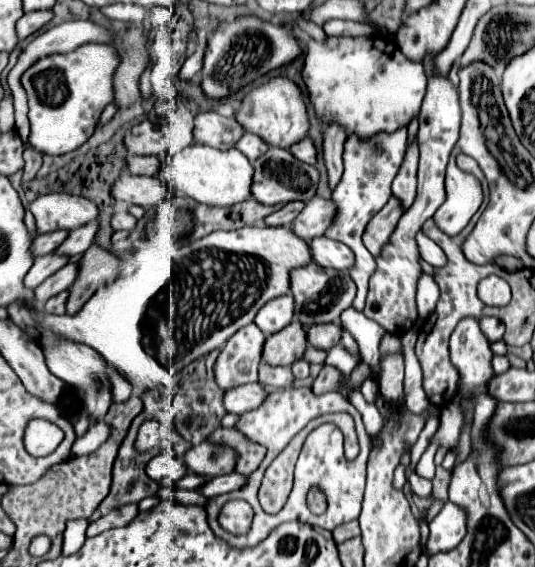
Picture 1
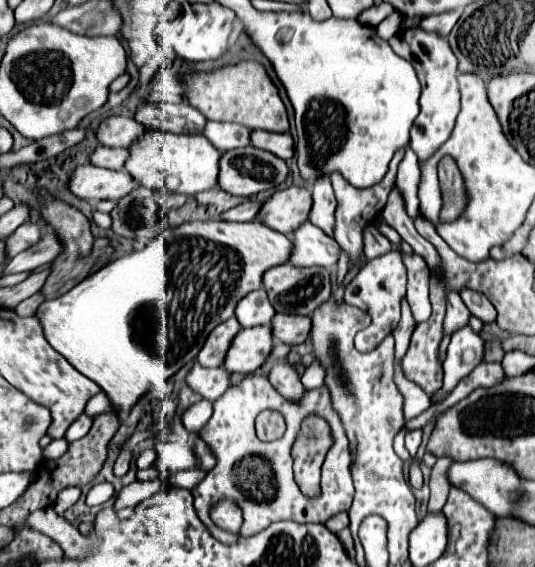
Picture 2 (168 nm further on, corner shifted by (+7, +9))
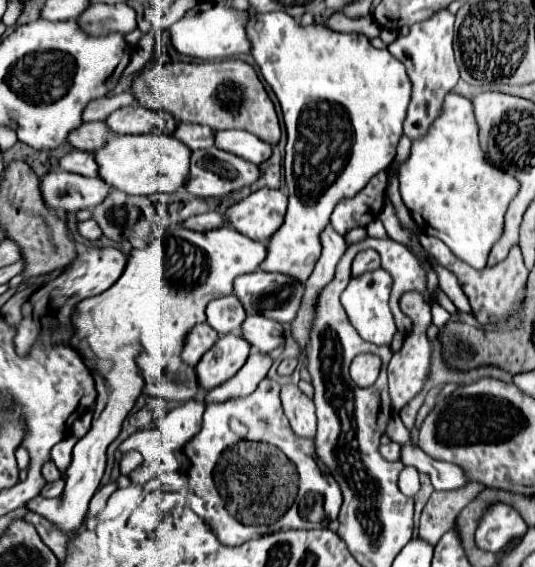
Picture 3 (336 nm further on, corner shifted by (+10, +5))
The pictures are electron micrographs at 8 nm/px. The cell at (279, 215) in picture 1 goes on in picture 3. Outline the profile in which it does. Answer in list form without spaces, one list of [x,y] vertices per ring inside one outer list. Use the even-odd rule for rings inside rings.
[[[208,212],[208,214],[200,214],[200,216],[192,216],[188,228],[204,232],[204,230],[214,230],[224,226],[224,216],[222,212]]]

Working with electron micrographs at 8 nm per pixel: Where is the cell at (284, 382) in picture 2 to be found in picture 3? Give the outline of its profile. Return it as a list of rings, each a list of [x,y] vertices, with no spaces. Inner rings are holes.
[[[284,384],[280,398],[282,398],[284,414],[288,416],[296,436],[314,440],[316,436],[314,402],[308,396],[304,396],[296,384]]]

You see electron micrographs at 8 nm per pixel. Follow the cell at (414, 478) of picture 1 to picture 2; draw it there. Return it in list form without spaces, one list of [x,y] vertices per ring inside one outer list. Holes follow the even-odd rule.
[[[401,430],[395,436],[395,444],[393,446],[395,446],[395,454],[399,454],[399,458],[403,458],[403,462],[411,462],[411,454],[405,448],[405,430]]]

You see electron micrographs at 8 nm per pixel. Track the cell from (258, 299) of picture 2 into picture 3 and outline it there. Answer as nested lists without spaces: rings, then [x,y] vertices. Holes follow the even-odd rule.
[[[224,296],[208,302],[206,306],[206,322],[220,334],[238,334],[240,324],[244,322],[246,314],[240,302],[234,296]]]

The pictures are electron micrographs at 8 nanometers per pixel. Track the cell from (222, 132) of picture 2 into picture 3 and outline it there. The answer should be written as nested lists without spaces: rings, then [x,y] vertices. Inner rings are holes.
[[[178,122],[176,130],[174,130],[174,138],[180,138],[180,142],[188,144],[188,148],[192,148],[192,150],[214,146],[214,130],[208,126],[202,126],[202,124]]]

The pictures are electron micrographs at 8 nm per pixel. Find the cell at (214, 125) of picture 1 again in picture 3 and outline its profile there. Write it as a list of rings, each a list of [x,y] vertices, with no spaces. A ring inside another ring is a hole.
[[[138,104],[114,110],[104,120],[104,124],[112,130],[112,134],[148,134],[148,132],[172,134],[176,128],[176,120],[170,114],[160,114]]]

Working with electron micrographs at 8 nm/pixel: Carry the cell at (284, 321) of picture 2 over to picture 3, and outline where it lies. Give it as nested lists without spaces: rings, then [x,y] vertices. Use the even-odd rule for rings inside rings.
[[[248,316],[242,322],[242,338],[252,348],[266,354],[266,352],[282,346],[282,326],[264,316]]]

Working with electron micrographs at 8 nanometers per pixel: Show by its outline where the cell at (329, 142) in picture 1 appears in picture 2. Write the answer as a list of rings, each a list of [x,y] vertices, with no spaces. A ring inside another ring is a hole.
[[[329,176],[317,178],[313,184],[313,208],[311,208],[309,220],[331,236],[333,212],[335,212],[335,196],[333,196],[331,180],[329,180]]]

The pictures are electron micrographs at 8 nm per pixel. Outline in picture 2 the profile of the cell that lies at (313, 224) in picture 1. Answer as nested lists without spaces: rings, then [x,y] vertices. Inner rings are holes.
[[[289,186],[285,190],[275,192],[259,212],[259,218],[269,228],[291,236],[303,222],[307,222],[307,214],[311,210],[311,192],[307,188]]]

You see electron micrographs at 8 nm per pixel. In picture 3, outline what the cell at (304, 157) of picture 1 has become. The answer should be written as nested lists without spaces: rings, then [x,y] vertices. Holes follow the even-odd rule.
[[[218,130],[214,138],[214,146],[220,150],[228,150],[248,162],[262,164],[270,158],[272,146],[262,142],[260,138],[244,132],[244,130]]]

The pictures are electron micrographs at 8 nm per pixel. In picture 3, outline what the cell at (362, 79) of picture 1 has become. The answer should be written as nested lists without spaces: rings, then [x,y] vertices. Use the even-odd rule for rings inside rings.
[[[284,12],[254,14],[248,24],[252,56],[260,66],[264,80],[274,90],[288,134],[284,156],[284,178],[288,186],[288,210],[284,224],[268,242],[268,258],[260,264],[264,272],[280,272],[306,282],[320,258],[320,234],[330,222],[330,214],[340,198],[356,196],[372,176],[390,168],[396,146],[402,136],[406,108],[410,104],[412,84],[406,68],[386,48],[378,50],[364,34],[334,32],[326,26],[300,26]]]

